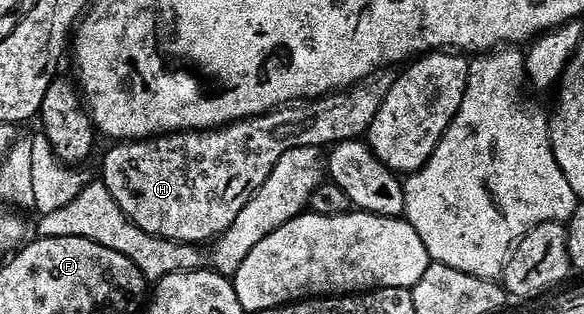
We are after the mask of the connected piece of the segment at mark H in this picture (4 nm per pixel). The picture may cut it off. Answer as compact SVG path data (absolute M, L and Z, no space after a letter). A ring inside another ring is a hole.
M381 69L367 75L343 91L334 91L311 101L293 101L283 107L275 107L273 111L251 115L249 119L236 119L223 127L209 127L206 131L170 131L147 139L113 142L100 163L99 178L106 189L110 189L110 197L114 197L118 209L122 209L138 229L151 235L161 235L163 239L173 239L175 243L207 244L230 229L230 221L238 217L242 205L246 205L262 181L270 177L270 169L278 165L278 157L282 157L282 153L292 147L324 149L333 143L361 138L370 121L374 121L374 113L378 113L390 89L394 75L388 71L391 70Z

